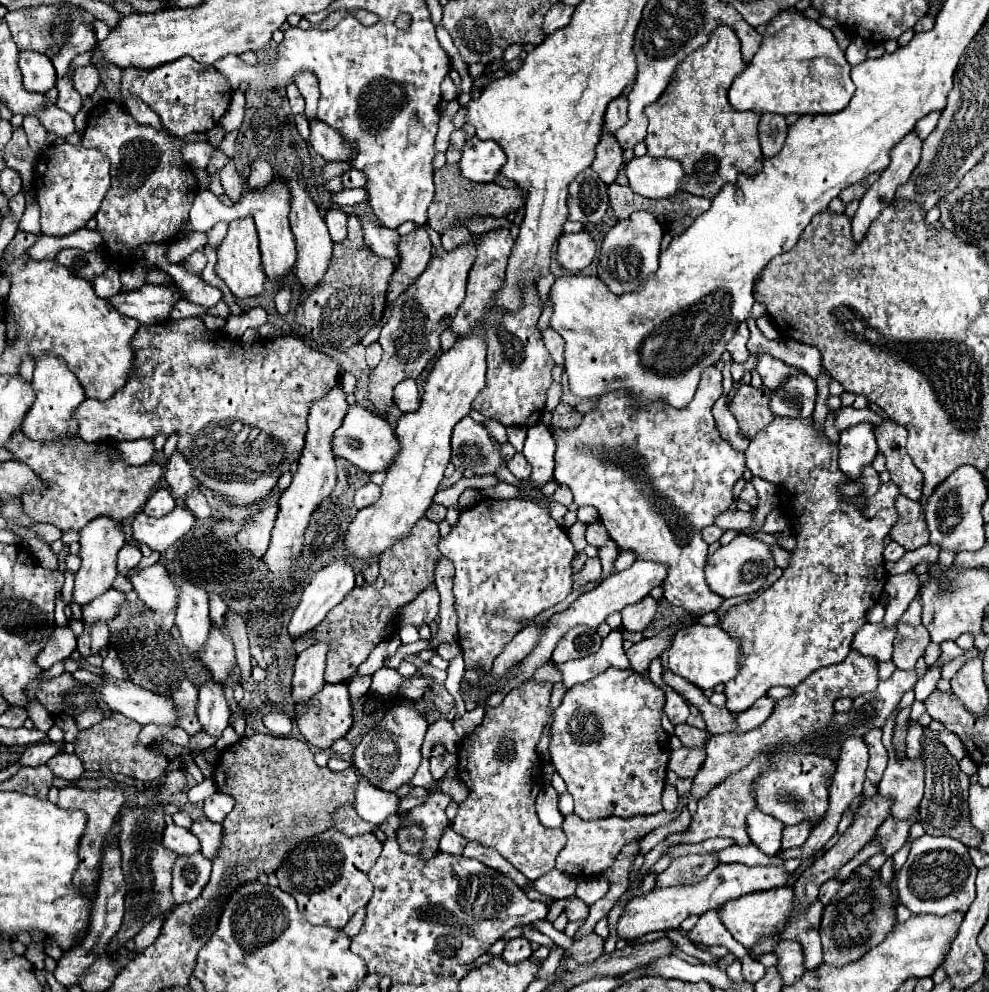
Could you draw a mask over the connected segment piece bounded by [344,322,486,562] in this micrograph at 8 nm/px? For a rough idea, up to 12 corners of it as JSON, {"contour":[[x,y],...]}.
{"contour":[[482,322],[436,360],[380,500],[348,526],[376,560],[426,514],[454,424],[486,386]]}

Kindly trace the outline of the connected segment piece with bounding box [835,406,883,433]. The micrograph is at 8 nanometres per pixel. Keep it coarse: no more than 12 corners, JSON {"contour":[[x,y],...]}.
{"contour":[[842,406],[835,426],[842,432],[862,422],[878,425],[882,418],[869,408]]}

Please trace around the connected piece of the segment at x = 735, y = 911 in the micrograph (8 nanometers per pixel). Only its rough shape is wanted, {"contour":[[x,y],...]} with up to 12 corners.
{"contour":[[784,886],[726,902],[720,920],[744,946],[762,938],[798,940],[804,966],[822,964],[814,902],[792,916]]}

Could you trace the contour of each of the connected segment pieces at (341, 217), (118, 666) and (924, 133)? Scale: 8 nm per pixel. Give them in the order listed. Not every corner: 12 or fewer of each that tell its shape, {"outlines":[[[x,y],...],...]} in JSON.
{"outlines":[[[328,210],[324,222],[334,242],[346,238],[346,214]],[[108,650],[102,668],[108,676],[126,680],[116,650]],[[942,111],[921,118],[915,127],[924,140],[935,129]]]}

